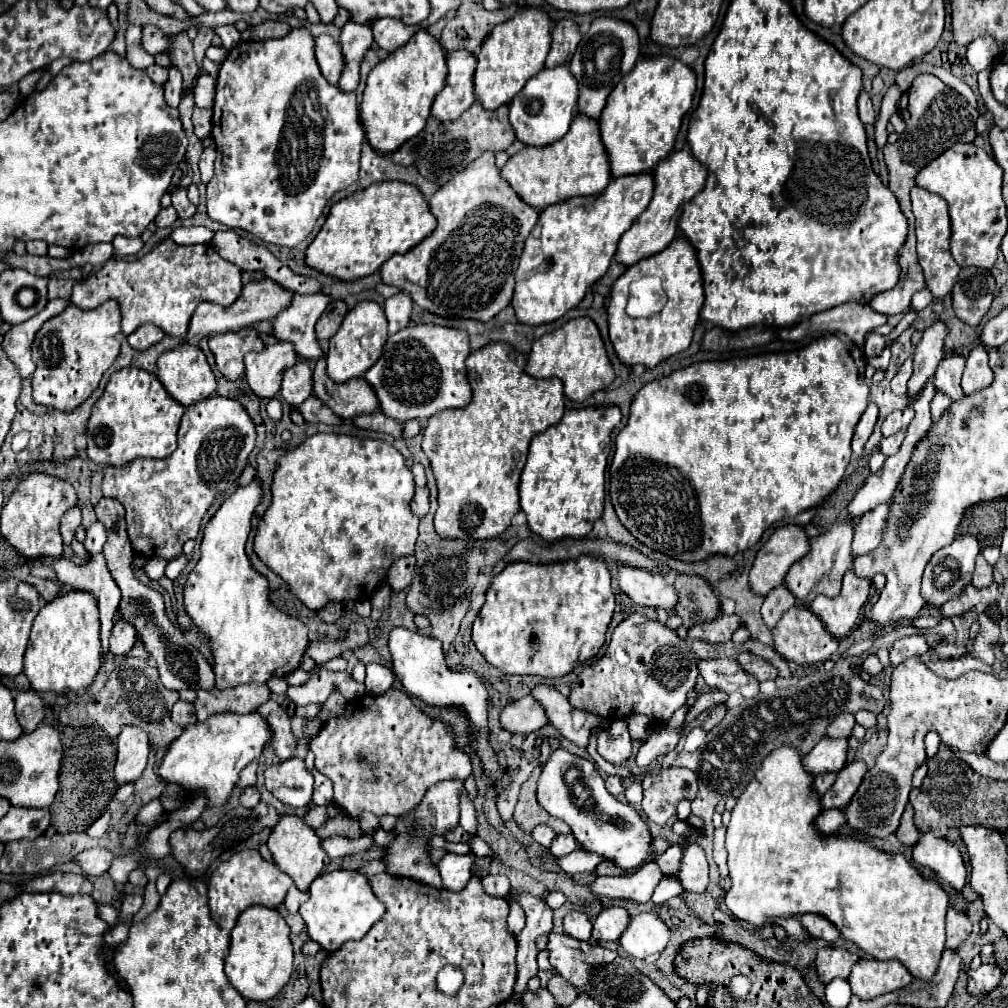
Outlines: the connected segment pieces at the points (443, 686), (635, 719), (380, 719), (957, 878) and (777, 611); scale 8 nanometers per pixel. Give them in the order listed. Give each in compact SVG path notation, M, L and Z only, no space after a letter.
M394 629L390 633L390 653L394 661L394 673L398 681L406 687L406 691L414 697L420 697L424 703L440 709L456 707L464 711L466 719L470 721L470 747L480 757L482 771L492 779L492 789L500 795L510 785L510 775L506 769L500 767L496 751L490 745L490 725L488 725L488 689L484 681L466 671L452 671L442 655L442 645L434 637L426 637L420 633L412 633L408 629Z
M634 713L630 717L626 717L626 723L628 723L628 729L630 729L630 735L634 741L646 741L648 735L652 733L654 729L654 721L642 713Z
M388 689L384 695L362 695L348 701L344 713L328 719L318 737L310 741L310 751L316 755L316 769L334 783L336 805L340 805L350 817L356 817L364 809L376 815L402 815L414 809L426 789L434 783L446 779L466 781L472 773L470 757L454 747L450 727L424 715L410 697L398 689Z
M924 833L912 853L914 861L930 867L940 879L948 881L956 891L960 891L966 883L966 865L958 847L948 843L946 839L934 837L932 833Z
M786 585L776 587L774 591L770 591L766 595L766 601L762 605L762 619L768 627L774 627L780 621L780 615L784 611L788 611L790 607L794 607L796 599L792 597L792 593L786 589Z

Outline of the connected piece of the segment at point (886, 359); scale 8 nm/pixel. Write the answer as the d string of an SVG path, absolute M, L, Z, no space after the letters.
M887 346L878 357L867 359L867 362L875 369L886 370L891 358L890 347Z

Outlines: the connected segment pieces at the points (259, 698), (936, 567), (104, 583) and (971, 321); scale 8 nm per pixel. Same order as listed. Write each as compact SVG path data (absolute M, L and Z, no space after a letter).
M244 683L238 685L234 689L226 689L226 691L218 691L218 689L210 689L208 693L202 695L202 701L196 701L196 715L198 721L208 719L210 715L216 713L252 713L256 711L262 703L266 703L270 699L272 691L268 689L266 683Z
M960 535L960 537L954 539L952 545L940 549L930 559L930 563L926 565L926 571L924 571L924 579L922 579L922 595L924 595L924 599L928 603L940 607L946 601L958 597L962 593L962 589L970 585L972 571L974 571L974 561L976 561L978 553L980 553L980 545L978 545L976 537L972 537L972 535Z
M94 555L92 563L88 565L80 565L76 567L70 559L56 559L52 563L54 571L58 573L58 579L62 583L68 583L80 591L88 591L96 597L98 601L98 609L100 609L100 637L102 637L102 657L108 657L108 639L112 633L112 625L114 625L114 613L118 611L120 605L120 589L116 587L116 581L112 579L112 575L106 569L104 563L104 555Z
M966 267L958 275L958 283L952 289L952 303L958 319L970 327L978 327L988 313L994 299L996 281L990 271L980 267Z

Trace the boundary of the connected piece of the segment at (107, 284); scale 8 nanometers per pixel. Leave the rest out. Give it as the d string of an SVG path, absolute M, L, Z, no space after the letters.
M166 237L150 253L146 253L144 257L140 257L136 261L110 259L96 275L90 275L88 279L74 285L70 301L80 309L94 309L94 307L102 305L104 301L114 299L114 301L118 301L118 305L122 309L122 333L124 335L130 335L134 329L138 329L144 323L154 323L160 329L164 329L166 335L180 337L188 331L188 323L190 323L198 303L208 301L208 303L216 303L220 307L230 307L242 291L240 277L242 277L242 271L236 265L224 261L216 253L214 247L210 247L210 245L178 245L170 237Z

